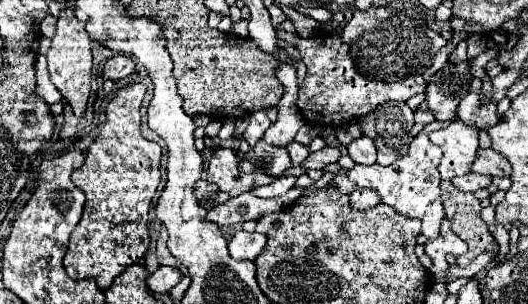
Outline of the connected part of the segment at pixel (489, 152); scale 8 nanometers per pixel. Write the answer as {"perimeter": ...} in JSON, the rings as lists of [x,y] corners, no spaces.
{"perimeter":[[[478,149],[476,159],[470,167],[470,171],[474,173],[482,173],[482,175],[498,175],[498,177],[508,177],[512,167],[510,163],[498,155],[494,149]]]}

